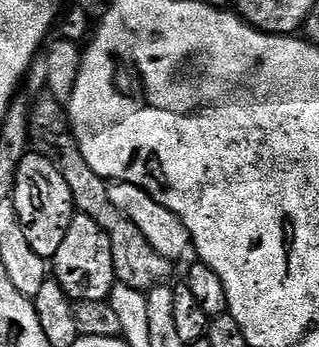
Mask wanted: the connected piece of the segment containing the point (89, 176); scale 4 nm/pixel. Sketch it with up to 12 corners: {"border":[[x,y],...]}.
{"border":[[42,94],[29,147],[68,182],[75,209],[112,242],[115,281],[147,293],[175,265],[108,198],[67,109]]}

